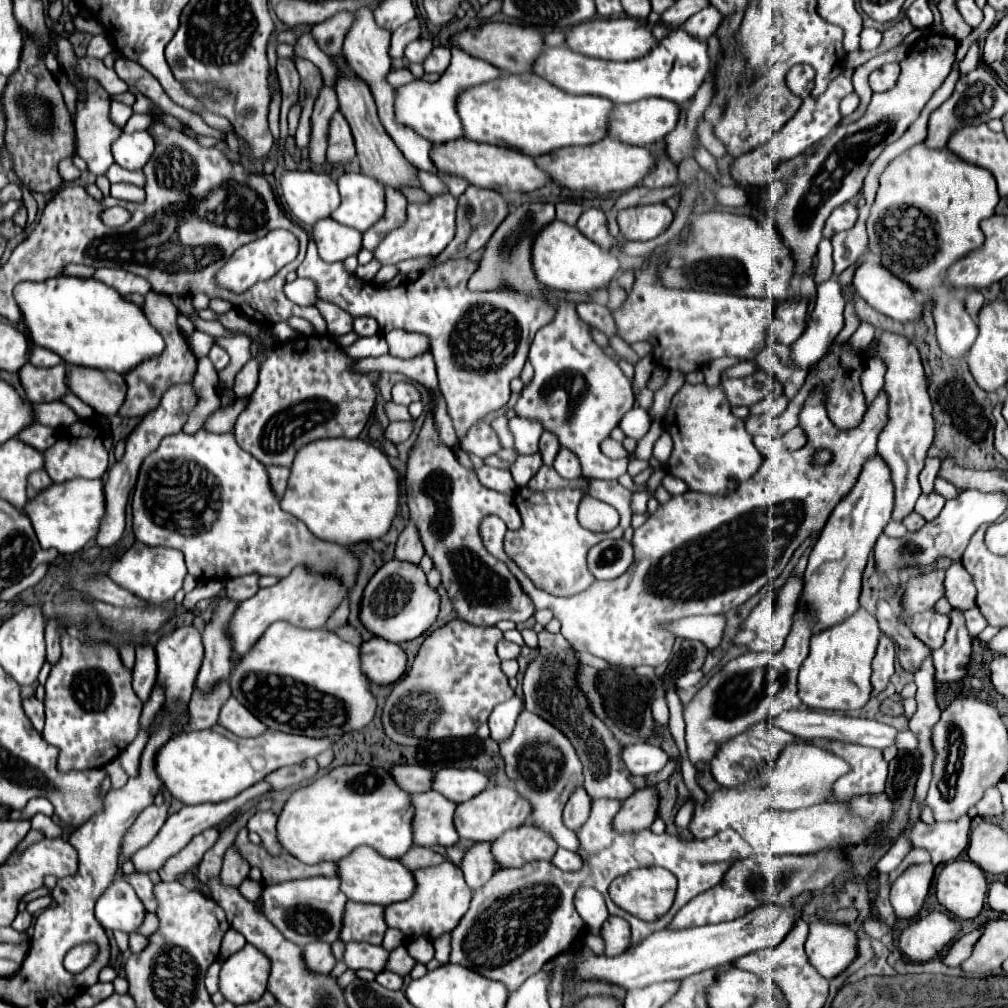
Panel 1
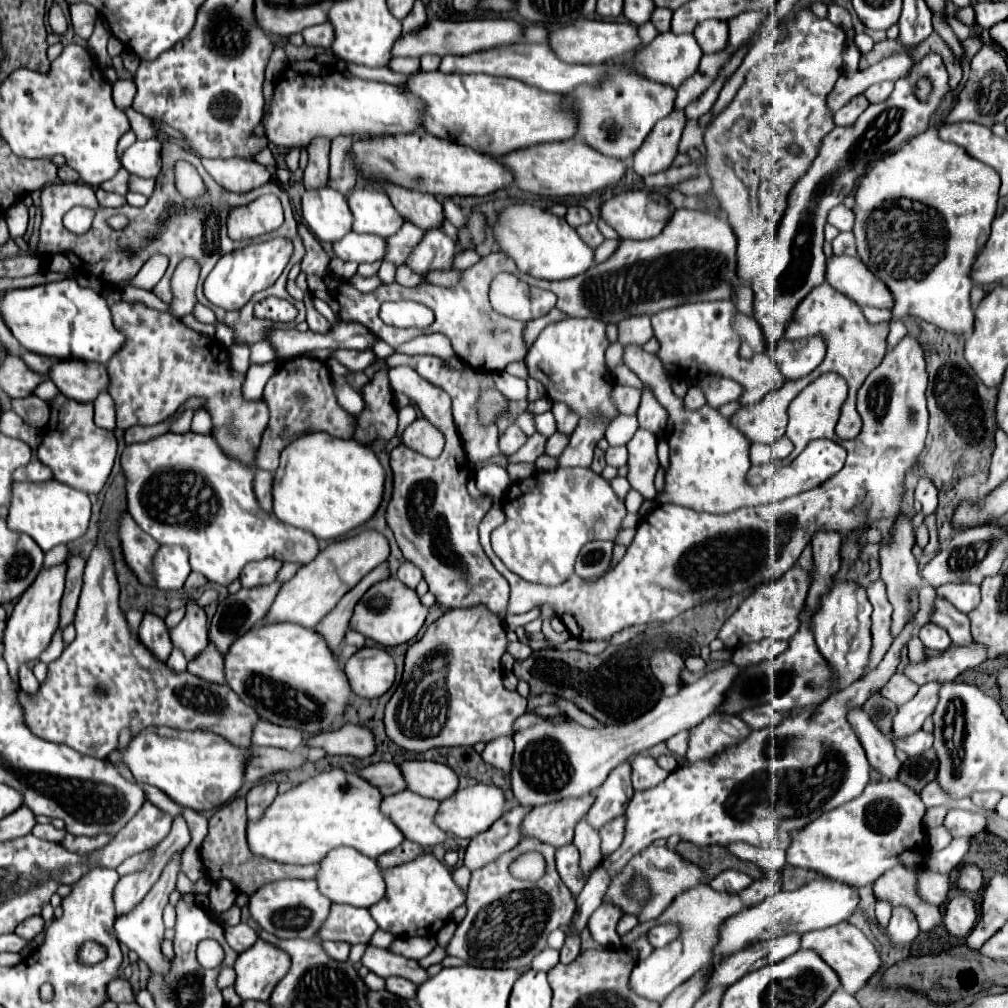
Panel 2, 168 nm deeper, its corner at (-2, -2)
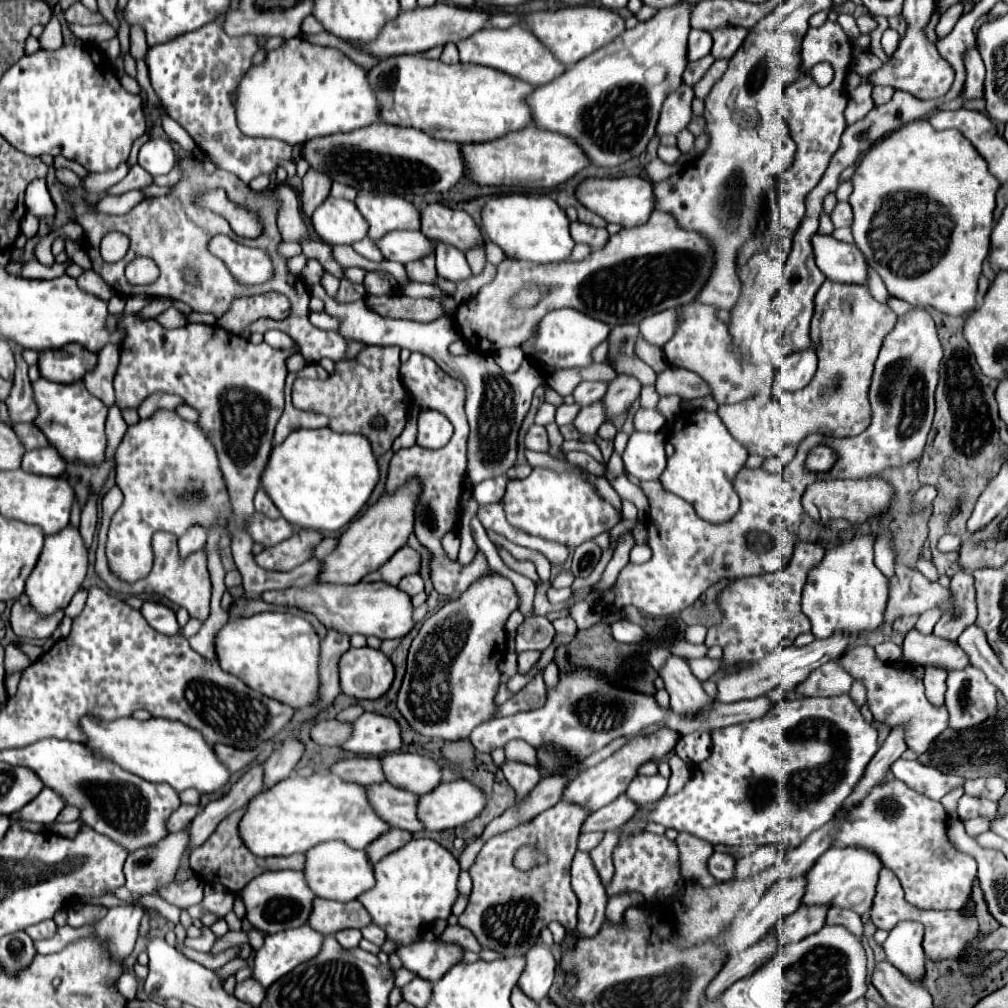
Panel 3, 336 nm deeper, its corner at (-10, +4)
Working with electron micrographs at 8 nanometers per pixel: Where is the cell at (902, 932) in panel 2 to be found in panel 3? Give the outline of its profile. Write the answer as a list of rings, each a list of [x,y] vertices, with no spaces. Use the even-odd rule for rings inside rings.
[[[899,922],[883,942],[885,960],[917,984],[923,984],[925,978],[925,952],[921,942],[923,926],[919,922]]]

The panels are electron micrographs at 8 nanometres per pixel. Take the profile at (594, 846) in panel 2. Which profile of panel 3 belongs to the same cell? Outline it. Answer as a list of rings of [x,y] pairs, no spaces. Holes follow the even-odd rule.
[[[577,852],[573,858],[571,888],[579,900],[577,930],[581,938],[595,936],[605,920],[607,894],[587,852]]]

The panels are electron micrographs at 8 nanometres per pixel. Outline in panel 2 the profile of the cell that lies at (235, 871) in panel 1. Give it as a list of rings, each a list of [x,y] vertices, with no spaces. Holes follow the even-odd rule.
[[[219,880],[211,886],[209,890],[209,900],[211,900],[211,908],[213,912],[225,912],[229,910],[233,904],[235,904],[235,898],[237,898],[237,888],[233,886],[233,882],[229,880]]]

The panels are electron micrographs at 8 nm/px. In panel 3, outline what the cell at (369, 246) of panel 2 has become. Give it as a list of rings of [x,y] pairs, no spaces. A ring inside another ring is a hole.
[[[389,232],[377,240],[381,254],[387,260],[407,264],[409,260],[421,260],[435,250],[435,244],[423,236],[423,232]]]

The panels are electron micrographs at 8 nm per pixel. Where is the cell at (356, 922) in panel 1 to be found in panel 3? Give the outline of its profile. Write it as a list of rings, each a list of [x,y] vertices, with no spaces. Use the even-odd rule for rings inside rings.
[[[317,898],[313,900],[313,916],[309,916],[309,924],[313,930],[321,934],[335,934],[345,928],[363,928],[371,924],[367,910],[361,902],[331,902]]]

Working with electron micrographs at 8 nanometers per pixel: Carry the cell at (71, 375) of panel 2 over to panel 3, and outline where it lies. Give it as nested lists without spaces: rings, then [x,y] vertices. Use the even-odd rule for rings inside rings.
[[[67,344],[65,348],[49,348],[49,352],[41,350],[39,354],[39,372],[43,378],[71,384],[81,380],[85,372],[93,370],[97,364],[97,354],[81,348],[81,344]]]

